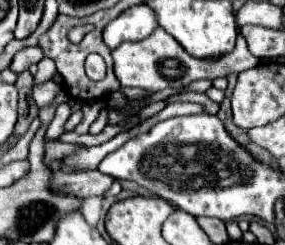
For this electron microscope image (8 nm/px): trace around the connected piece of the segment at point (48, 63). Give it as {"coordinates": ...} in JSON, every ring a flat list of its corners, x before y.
{"coordinates":[[43,58,37,66,39,66,39,70,35,74,35,82,45,82,45,80,53,78,53,74,55,74,55,62,51,58]]}

